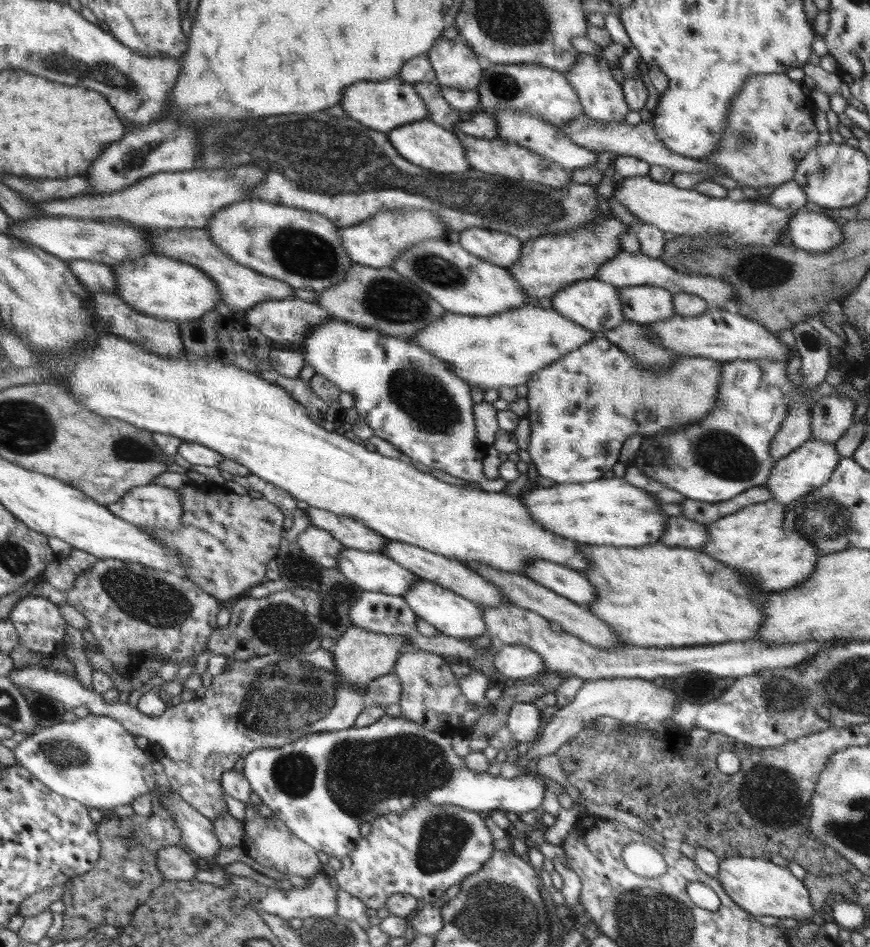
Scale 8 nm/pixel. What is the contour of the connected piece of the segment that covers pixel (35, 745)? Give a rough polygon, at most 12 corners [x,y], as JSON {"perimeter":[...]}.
{"perimeter":[[90,713],[12,750],[60,796],[111,811],[156,786],[149,751]]}

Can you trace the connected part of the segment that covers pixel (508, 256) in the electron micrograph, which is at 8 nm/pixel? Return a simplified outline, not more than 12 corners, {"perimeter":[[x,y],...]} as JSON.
{"perimeter":[[472,227],[458,243],[497,266],[512,266],[523,242],[504,231]]}

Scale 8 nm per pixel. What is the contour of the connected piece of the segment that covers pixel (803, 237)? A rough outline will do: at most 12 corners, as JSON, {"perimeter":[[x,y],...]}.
{"perimeter":[[808,212],[790,217],[794,248],[830,251],[842,240],[839,220]]}

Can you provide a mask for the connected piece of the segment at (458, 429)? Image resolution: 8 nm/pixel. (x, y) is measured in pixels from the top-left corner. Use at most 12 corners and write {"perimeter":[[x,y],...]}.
{"perimeter":[[340,319],[298,351],[406,456],[500,493],[471,385]]}

